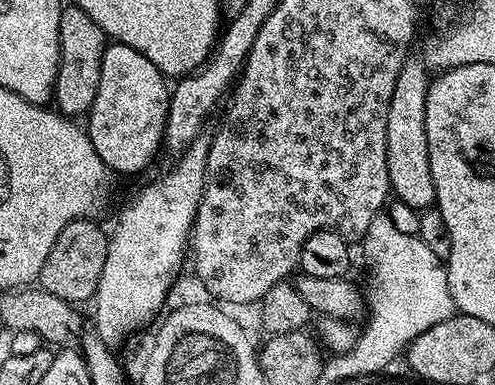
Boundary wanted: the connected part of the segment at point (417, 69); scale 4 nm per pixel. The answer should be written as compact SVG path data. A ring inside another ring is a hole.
M408 56L401 72L397 72L397 84L393 84L393 100L389 100L389 116L385 124L387 163L391 194L409 208L423 212L426 206L435 206L433 168L429 164L429 140L425 136L425 100L429 85L429 71L421 57Z

